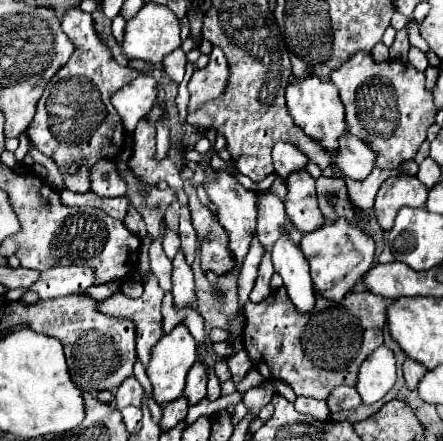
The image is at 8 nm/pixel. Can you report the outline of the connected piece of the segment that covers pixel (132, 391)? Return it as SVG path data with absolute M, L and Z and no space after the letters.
M131 376L119 386L115 394L115 406L119 410L123 410L125 406L141 406L141 398L143 398L143 388L137 382L137 378Z

